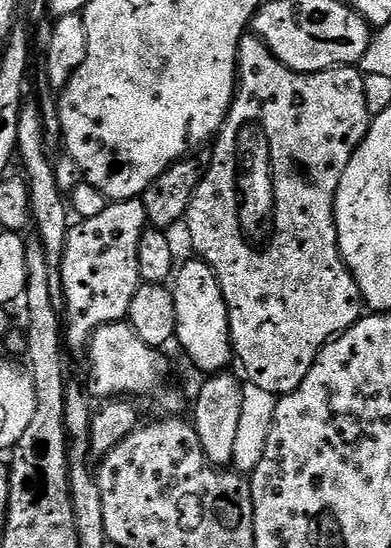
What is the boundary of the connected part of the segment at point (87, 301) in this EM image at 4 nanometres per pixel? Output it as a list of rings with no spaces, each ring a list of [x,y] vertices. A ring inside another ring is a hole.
[[[140,199],[119,200],[106,203],[105,209],[95,218],[78,219],[70,227],[69,237],[63,250],[61,285],[65,302],[63,305],[63,344],[73,352],[84,353],[99,329],[108,324],[124,321],[131,310],[131,298],[143,281],[139,274],[139,238],[145,233],[147,221],[145,208]]]

